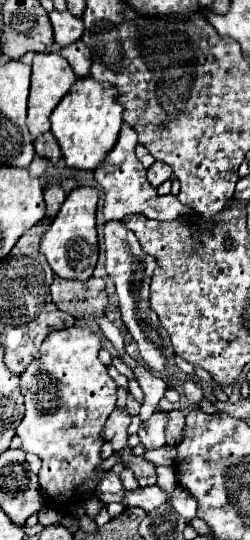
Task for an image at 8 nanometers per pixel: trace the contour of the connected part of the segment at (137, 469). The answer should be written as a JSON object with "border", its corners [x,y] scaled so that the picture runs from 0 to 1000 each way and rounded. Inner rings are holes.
{"border":[[[500,828],[500,835],[484,839],[484,854],[508,857],[508,865],[540,876],[548,891],[564,902],[588,902],[588,898],[620,898],[628,894],[628,876],[620,876],[620,861],[580,854],[572,846],[532,846],[524,831]]]}

